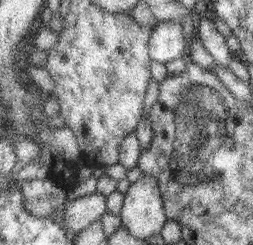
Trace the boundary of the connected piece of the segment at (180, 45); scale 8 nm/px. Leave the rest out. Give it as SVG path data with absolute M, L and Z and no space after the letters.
M176 21L159 22L152 32L150 50L156 61L168 63L186 58L189 42L184 35L183 24Z

